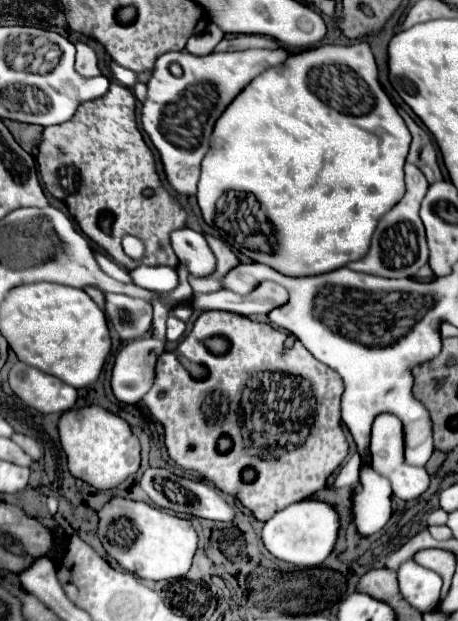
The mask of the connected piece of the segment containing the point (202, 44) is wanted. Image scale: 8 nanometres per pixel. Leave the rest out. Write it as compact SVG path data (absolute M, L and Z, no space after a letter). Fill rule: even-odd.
M210 24L210 28L200 34L200 36L192 36L188 42L186 42L186 50L192 52L192 54L210 54L214 50L214 46L224 38L224 34L220 34L216 30L214 24Z

